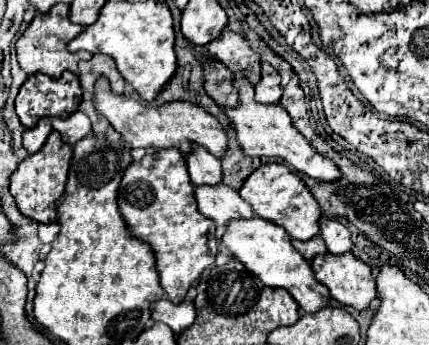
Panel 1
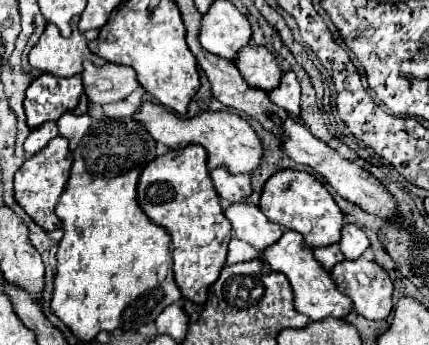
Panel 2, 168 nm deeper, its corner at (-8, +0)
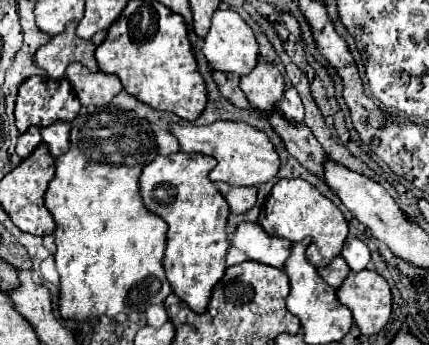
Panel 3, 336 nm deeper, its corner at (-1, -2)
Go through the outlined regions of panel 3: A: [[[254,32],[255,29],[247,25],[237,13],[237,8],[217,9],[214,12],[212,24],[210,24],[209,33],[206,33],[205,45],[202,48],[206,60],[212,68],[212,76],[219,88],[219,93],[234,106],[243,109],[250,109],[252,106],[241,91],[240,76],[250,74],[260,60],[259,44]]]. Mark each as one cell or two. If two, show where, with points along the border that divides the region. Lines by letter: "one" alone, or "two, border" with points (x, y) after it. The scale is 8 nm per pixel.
A: two, border (212, 71), (226, 71), (236, 73), (239, 76)

